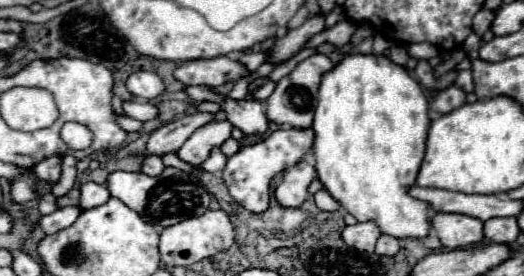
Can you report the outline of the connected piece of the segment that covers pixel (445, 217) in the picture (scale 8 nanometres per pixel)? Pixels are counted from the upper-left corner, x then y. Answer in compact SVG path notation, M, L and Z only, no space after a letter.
M435 214L433 228L449 250L469 248L483 240L483 222L465 214Z

